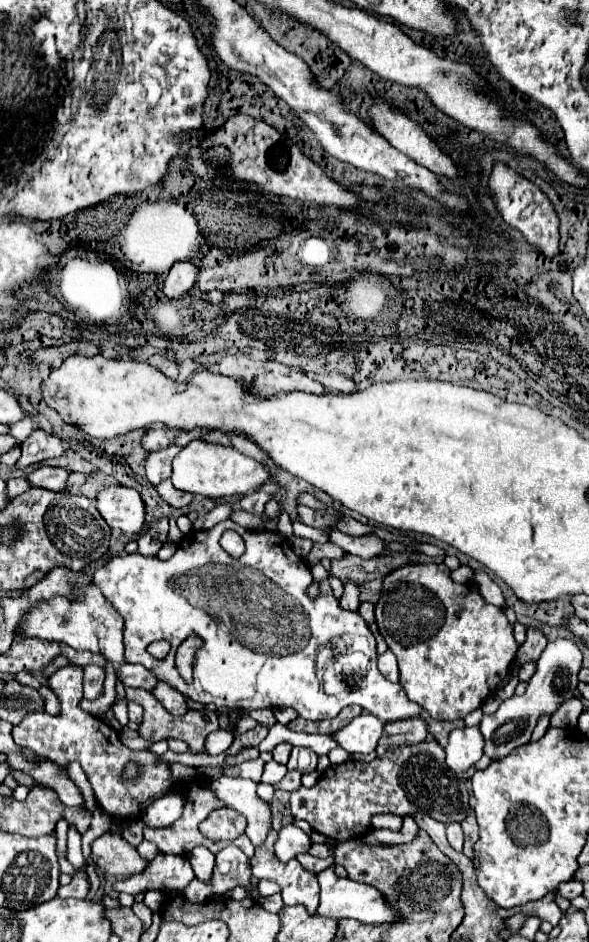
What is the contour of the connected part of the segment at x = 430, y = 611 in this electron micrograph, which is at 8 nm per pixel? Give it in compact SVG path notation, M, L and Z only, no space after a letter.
M444 563L404 565L388 573L380 601L376 603L376 625L386 639L388 649L398 657L400 685L406 695L438 721L464 719L470 711L478 709L490 695L494 695L518 651L504 609L486 603L474 583L454 583L450 579L450 569Z

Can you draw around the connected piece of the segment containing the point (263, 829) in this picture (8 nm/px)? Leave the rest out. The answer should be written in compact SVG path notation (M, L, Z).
M222 775L220 779L206 783L206 787L212 789L212 793L216 793L216 797L224 801L226 807L232 807L238 813L246 815L248 819L246 835L254 845L262 845L262 841L266 839L266 833L272 827L272 819L270 819L270 809L266 801L262 801L256 795L256 783L242 777Z

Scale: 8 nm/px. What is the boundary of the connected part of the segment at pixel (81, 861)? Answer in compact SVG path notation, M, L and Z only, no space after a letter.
M74 827L68 831L68 861L74 867L86 865L86 859L82 857L82 849L80 849L80 835L78 835L78 831Z

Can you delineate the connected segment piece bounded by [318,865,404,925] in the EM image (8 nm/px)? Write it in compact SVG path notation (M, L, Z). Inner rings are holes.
M330 865L328 869L318 873L318 883L320 883L320 905L318 905L318 913L322 917L334 917L334 919L356 919L360 923L368 923L368 925L384 925L384 923L400 923L404 921L404 917L400 915L400 911L396 911L392 905L388 905L386 897L372 885L364 885L364 883L356 883L352 879L340 879L334 873L336 865Z

